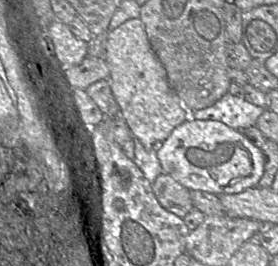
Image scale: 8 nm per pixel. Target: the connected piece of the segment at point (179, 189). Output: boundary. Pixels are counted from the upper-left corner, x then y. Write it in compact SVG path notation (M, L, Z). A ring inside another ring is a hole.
M160 174L152 183L152 191L159 204L168 212L183 218L194 207L190 190L167 174Z

